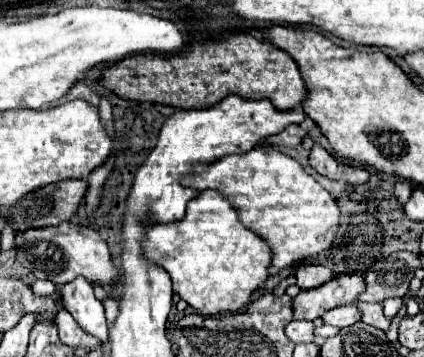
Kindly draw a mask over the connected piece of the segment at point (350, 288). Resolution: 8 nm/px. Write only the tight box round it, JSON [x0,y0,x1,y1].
[294,274,364,320]

